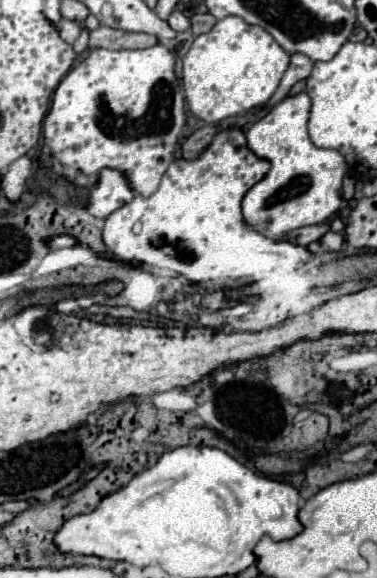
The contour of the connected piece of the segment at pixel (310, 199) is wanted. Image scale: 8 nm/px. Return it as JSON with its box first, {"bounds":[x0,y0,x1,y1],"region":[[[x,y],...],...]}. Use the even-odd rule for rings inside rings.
{"bounds":[244,92,346,238],"region":[[[306,92],[286,96],[264,118],[246,132],[248,148],[270,162],[268,174],[254,184],[244,200],[244,222],[268,238],[278,238],[290,230],[328,220],[342,204],[342,178],[346,174],[344,156],[336,150],[318,148],[308,136],[310,98]]]}

